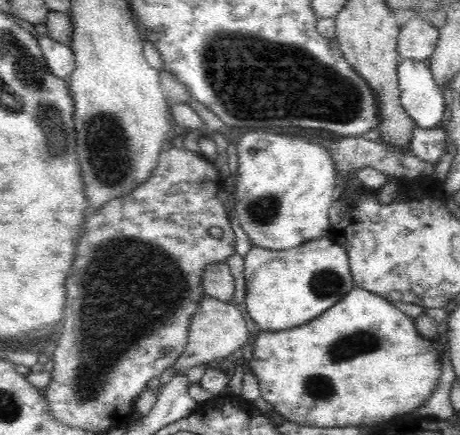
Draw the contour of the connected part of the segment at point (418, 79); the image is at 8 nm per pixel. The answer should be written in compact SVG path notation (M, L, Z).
M401 59L397 68L400 102L417 127L433 129L443 117L443 90L425 61Z

